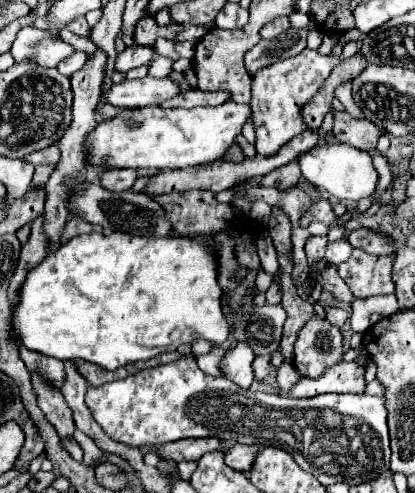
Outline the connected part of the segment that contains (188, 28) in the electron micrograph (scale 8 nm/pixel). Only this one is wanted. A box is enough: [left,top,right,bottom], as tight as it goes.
[177,25,208,44]

